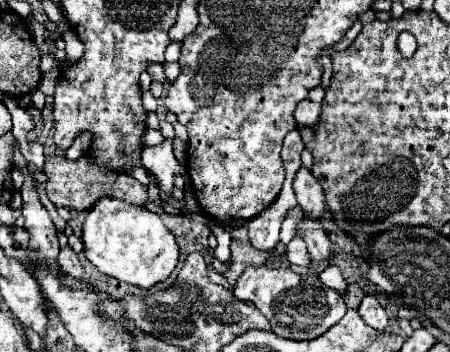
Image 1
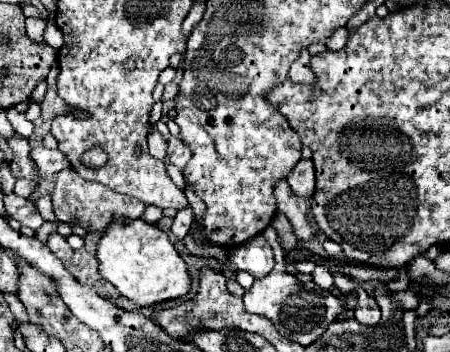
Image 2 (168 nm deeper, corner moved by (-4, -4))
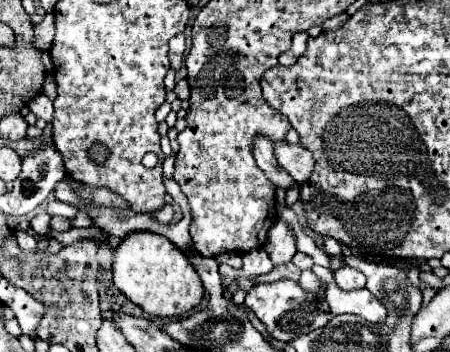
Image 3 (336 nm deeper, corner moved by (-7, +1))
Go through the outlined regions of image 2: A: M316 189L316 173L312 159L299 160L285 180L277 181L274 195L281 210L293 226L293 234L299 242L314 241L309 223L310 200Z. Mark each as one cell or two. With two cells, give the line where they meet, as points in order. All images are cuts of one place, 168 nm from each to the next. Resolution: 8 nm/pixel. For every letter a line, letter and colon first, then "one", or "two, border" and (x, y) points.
A: two, border (286, 179), (289, 187), (308, 202)

